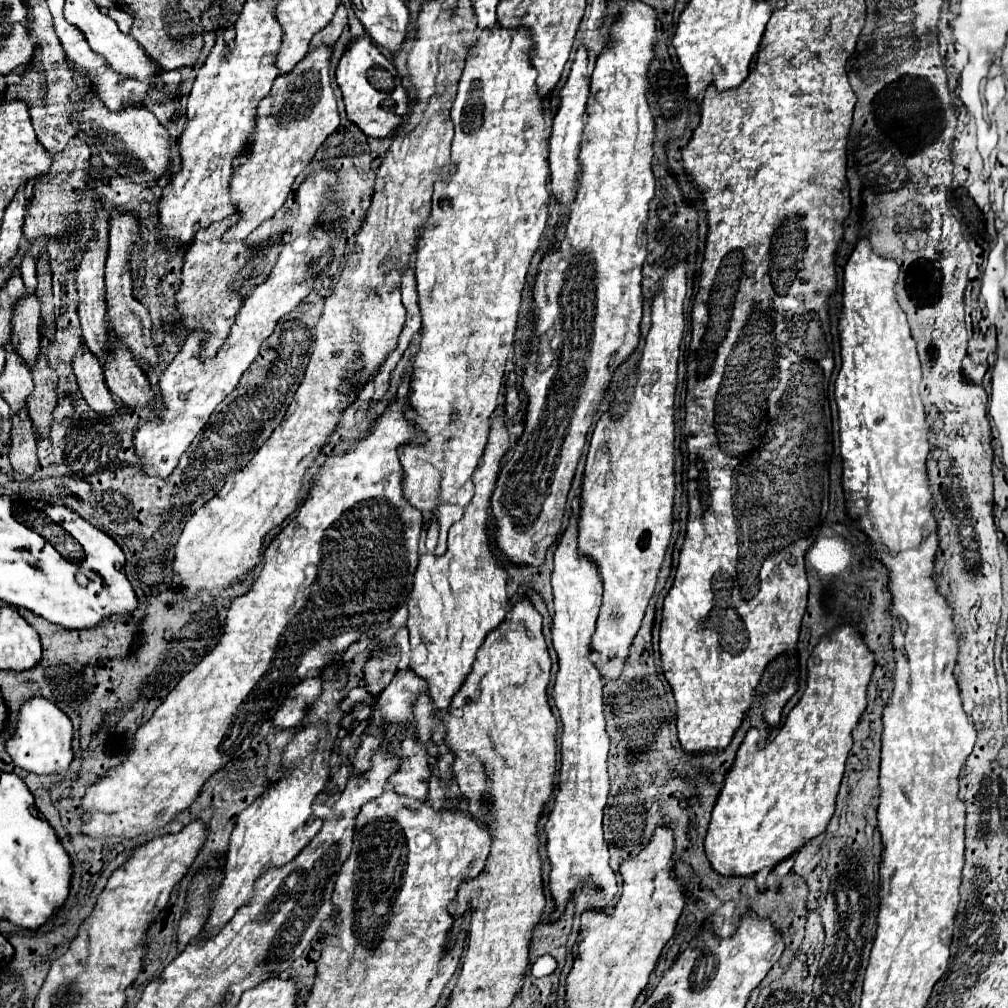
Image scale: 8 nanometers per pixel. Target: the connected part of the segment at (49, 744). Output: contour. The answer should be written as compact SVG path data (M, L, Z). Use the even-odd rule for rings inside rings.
M36 694L20 706L14 734L6 740L4 746L14 764L28 772L34 774L66 772L72 762L72 722L54 702Z

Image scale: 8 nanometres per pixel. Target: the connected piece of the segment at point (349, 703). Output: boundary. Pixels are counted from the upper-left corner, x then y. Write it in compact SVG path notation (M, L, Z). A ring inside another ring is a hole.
M358 686L350 690L348 696L344 698L342 710L344 710L344 712L350 712L356 704L372 704L372 702L374 702L374 698L368 694L368 690L362 686Z

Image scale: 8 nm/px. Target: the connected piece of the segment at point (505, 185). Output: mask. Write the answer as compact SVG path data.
M494 26L492 30L480 32L474 54L466 58L452 108L456 130L452 144L452 180L438 184L438 200L432 202L416 252L422 340L412 360L408 410L404 410L404 416L416 426L416 436L398 448L398 456L402 464L404 498L422 512L426 526L436 520L440 528L438 556L446 552L448 530L462 518L474 494L472 474L480 466L488 444L488 422L498 406L504 366L512 352L520 294L548 218L550 196L546 176L550 168L544 158L544 148L548 146L544 138L546 120L540 96L536 94L536 68L530 64L530 50L532 36L524 28L504 30Z

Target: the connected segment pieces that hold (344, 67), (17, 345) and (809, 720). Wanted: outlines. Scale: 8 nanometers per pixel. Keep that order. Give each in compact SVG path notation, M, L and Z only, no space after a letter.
M362 36L362 38L354 38L350 40L348 48L344 50L338 68L336 68L336 82L342 90L342 98L346 104L346 114L348 120L354 122L366 136L370 138L386 138L392 136L396 126L400 124L400 116L404 116L408 112L408 96L404 88L396 88L394 92L382 92L376 90L374 86L370 86L366 72L372 66L382 66L382 68L392 68L392 62L372 44L370 38Z
M26 292L14 306L10 342L28 366L36 364L40 354L40 300L32 292Z
M840 626L840 630L834 630L830 638L820 640L814 648L808 664L808 690L804 690L800 702L788 714L776 738L760 748L758 730L752 728L746 734L736 754L736 762L726 774L706 834L706 856L714 872L722 876L752 876L764 868L774 868L826 830L836 810L836 794L852 748L852 730L866 710L866 688L872 676L872 666L870 650L860 646L860 638L856 638L848 626Z

